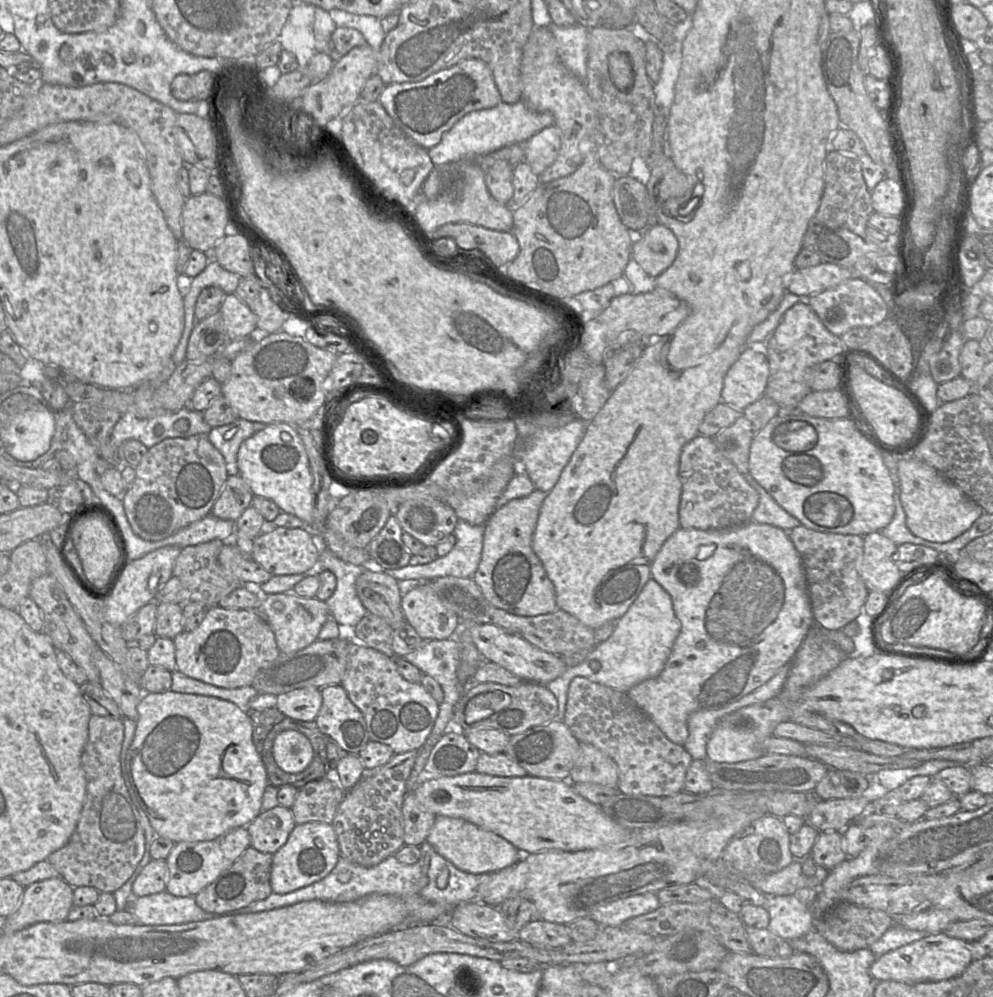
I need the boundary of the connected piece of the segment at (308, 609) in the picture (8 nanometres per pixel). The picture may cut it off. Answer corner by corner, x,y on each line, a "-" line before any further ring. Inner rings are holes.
292,592
262,595
257,610
267,621
275,634
277,646
282,653
301,650
316,640
325,621
330,617
329,609
318,598
303,598

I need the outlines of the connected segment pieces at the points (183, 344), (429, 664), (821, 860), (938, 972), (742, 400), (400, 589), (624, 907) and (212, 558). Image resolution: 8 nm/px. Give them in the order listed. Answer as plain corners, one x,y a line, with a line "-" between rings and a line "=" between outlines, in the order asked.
209,260
202,272
192,280
191,287
184,301
184,328
180,341
172,355
178,366
186,359
186,350
190,334
196,323
195,305
200,292
210,286
219,287
226,294
234,293
241,276
224,269
216,260
=
424,639
423,645
417,650
403,656
404,660
418,667
424,675
429,675
435,679
444,692
444,700
439,704
439,713
434,723
428,740
438,742
442,735
450,729
451,719
454,715
454,706
458,700
466,693
465,686
458,679
457,670
460,665
461,647
459,643
451,639
431,640
=
842,831
820,832
811,851
810,856
814,862
826,871
848,858
842,849
=
936,933
877,957
870,967
870,973
876,981
942,981
960,976
972,961
967,941
=
747,346
728,369
721,392
722,402
744,410
765,393
769,376
766,354
758,346
=
368,568
360,574
356,580
356,591
368,613
383,618
392,629
396,629
405,621
401,599
407,587
428,580
398,581
383,570
=
646,892
600,906
589,918
602,927
619,927
631,918
656,910
660,905
656,892
=
211,540
182,548
174,564
173,576
177,577
190,591
190,601
199,602
207,609
218,606
222,598
243,586
241,581
229,570
226,570
219,561
219,553
224,542

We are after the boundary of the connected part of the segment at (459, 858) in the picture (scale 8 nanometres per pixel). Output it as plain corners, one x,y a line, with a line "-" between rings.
436,816
426,841
457,869
471,874
501,871
520,860
518,850
499,835
459,818

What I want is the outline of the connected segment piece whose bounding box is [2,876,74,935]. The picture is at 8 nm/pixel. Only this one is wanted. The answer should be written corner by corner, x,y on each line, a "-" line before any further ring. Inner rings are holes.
61,876
34,882
25,887
18,907
4,921
2,934
9,935
39,922
67,920
73,904
74,888

